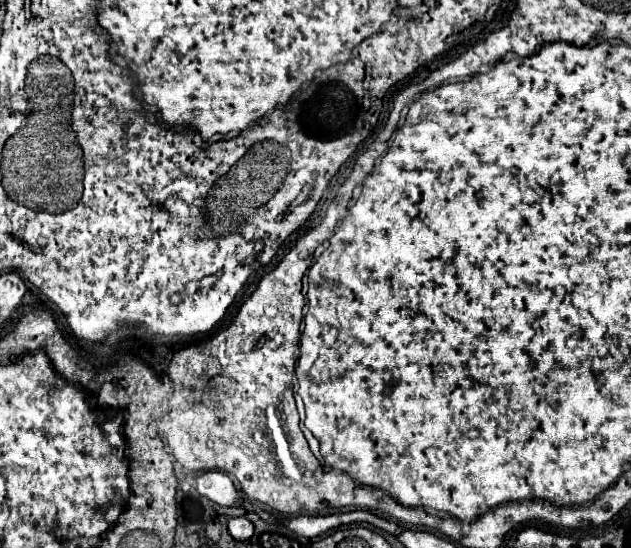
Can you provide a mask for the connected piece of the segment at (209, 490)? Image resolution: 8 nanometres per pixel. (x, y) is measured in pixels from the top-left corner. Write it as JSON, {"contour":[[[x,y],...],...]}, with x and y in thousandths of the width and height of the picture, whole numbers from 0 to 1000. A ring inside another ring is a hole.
{"contour":[[[323,859],[314,874],[314,900],[330,907],[333,914],[355,922],[355,925],[368,925],[368,922],[380,922],[380,900],[371,889],[368,874],[352,863],[352,859]]]}

